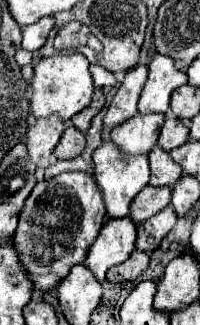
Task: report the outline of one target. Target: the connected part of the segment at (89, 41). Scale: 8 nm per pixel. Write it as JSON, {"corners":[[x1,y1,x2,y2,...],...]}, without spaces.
{"corners":[[68,22,62,26,54,38,54,48,56,50,74,50,78,46,88,46,94,52,102,50,102,42,88,30,88,26,80,22]]}

